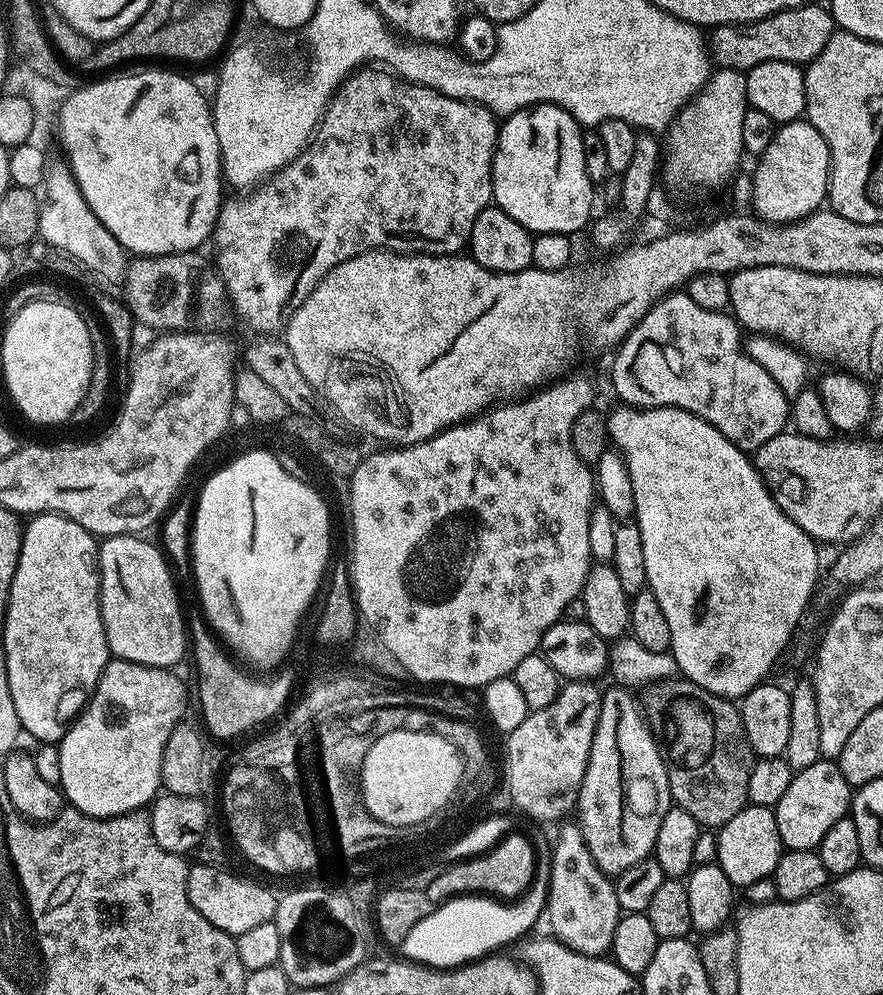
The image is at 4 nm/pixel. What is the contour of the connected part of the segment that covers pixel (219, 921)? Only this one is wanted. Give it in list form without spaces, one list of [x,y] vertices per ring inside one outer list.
[[[195,863],[188,870],[188,897],[194,910],[198,910],[206,922],[233,938],[246,934],[246,930],[251,930],[254,926],[262,926],[262,922],[272,920],[278,899],[277,893],[272,893],[270,889],[263,888],[252,880],[243,880],[232,872],[223,872],[212,864]]]

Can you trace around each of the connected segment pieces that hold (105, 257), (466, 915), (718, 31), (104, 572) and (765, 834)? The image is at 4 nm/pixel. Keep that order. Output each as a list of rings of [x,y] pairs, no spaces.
[[[51,161],[47,165],[42,183],[45,200],[40,207],[40,236],[45,243],[66,250],[72,257],[78,258],[80,264],[91,273],[100,274],[108,282],[119,283],[127,268],[126,250],[104,226],[100,219],[90,210],[89,204],[82,198],[81,188],[73,176],[67,161]]]
[[[551,843],[535,849],[536,866],[532,883],[528,886],[526,899],[515,902],[501,902],[496,898],[483,895],[458,896],[454,900],[445,900],[443,904],[433,907],[432,912],[410,934],[406,934],[402,945],[403,955],[418,964],[428,964],[432,968],[458,968],[462,964],[475,962],[489,954],[495,953],[503,944],[524,936],[536,924],[536,919],[545,915],[548,907],[548,887],[552,873]]]
[[[805,2],[800,8],[786,8],[761,20],[752,20],[749,24],[717,24],[711,29],[711,38],[706,48],[713,65],[732,68],[747,73],[748,69],[762,62],[790,62],[807,66],[818,54],[822,46],[830,42],[834,31],[831,11],[820,4]]]
[[[140,534],[109,536],[98,544],[98,571],[100,573],[100,613],[108,651],[115,659],[134,662],[151,668],[179,665],[186,656],[186,616],[180,613],[180,600],[176,597],[173,569],[165,553]]]
[[[749,803],[748,807],[734,814],[730,822],[726,822],[718,829],[716,863],[724,871],[726,878],[730,878],[732,885],[740,890],[748,888],[750,882],[758,882],[771,876],[785,851],[778,834],[775,811],[760,804]]]

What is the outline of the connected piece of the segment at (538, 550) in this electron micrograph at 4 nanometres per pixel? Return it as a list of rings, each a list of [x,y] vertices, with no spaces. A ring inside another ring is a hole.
[[[561,379],[554,382],[543,390],[529,395],[527,398],[519,399],[517,402],[506,402],[501,406],[493,407],[491,410],[473,418],[465,420],[463,424],[456,424],[452,428],[447,428],[445,432],[439,432],[437,436],[431,436],[429,440],[423,440],[417,444],[407,446],[396,446],[392,452],[376,452],[373,456],[365,455],[360,464],[352,471],[350,483],[352,483],[352,558],[350,557],[350,583],[356,598],[356,606],[363,623],[386,642],[386,650],[402,662],[405,673],[413,681],[426,684],[429,686],[455,686],[460,690],[469,690],[468,688],[483,689],[485,684],[494,682],[503,676],[511,676],[512,671],[522,662],[522,658],[537,655],[542,638],[550,626],[554,626],[564,616],[566,606],[573,598],[581,595],[584,590],[584,583],[588,577],[588,572],[593,566],[592,551],[590,550],[590,514],[594,507],[594,472],[578,454],[574,454],[574,446],[570,442],[570,430],[574,430],[574,418],[582,414],[588,408],[593,407],[592,401],[592,384],[588,380],[568,380]]]

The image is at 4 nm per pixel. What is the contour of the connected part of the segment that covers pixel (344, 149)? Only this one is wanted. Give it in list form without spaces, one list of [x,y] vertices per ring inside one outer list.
[[[361,66],[352,75],[336,89],[331,100],[328,101],[327,108],[324,109],[324,115],[312,137],[308,141],[308,147],[303,152],[297,154],[291,162],[284,168],[279,168],[274,174],[276,184],[268,184],[272,182],[264,182],[259,186],[253,187],[247,194],[236,194],[233,200],[225,199],[220,206],[220,213],[216,218],[216,226],[214,229],[214,241],[216,240],[216,261],[215,267],[220,273],[221,280],[224,281],[225,293],[230,294],[230,308],[237,312],[246,323],[252,328],[276,328],[285,323],[295,314],[302,306],[302,302],[306,302],[306,298],[310,298],[310,294],[314,290],[314,286],[318,286],[318,282],[322,282],[322,278],[326,274],[330,274],[330,270],[334,270],[334,266],[338,266],[342,262],[346,262],[350,258],[354,258],[363,252],[371,252],[373,250],[391,250],[394,252],[403,252],[405,254],[460,254],[465,251],[468,239],[472,237],[474,230],[474,218],[478,218],[478,214],[482,214],[484,208],[489,207],[493,203],[492,198],[492,159],[496,153],[496,134],[498,131],[498,120],[489,108],[484,108],[480,104],[474,104],[471,100],[455,100],[446,94],[442,94],[437,88],[424,88],[420,84],[412,84],[409,80],[404,80],[397,76],[391,70],[385,70],[380,66]]]

